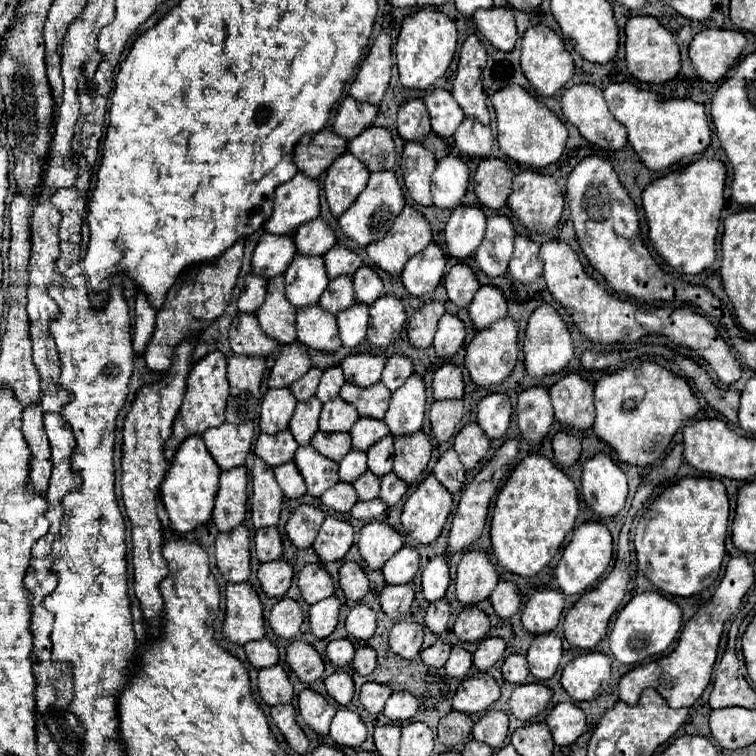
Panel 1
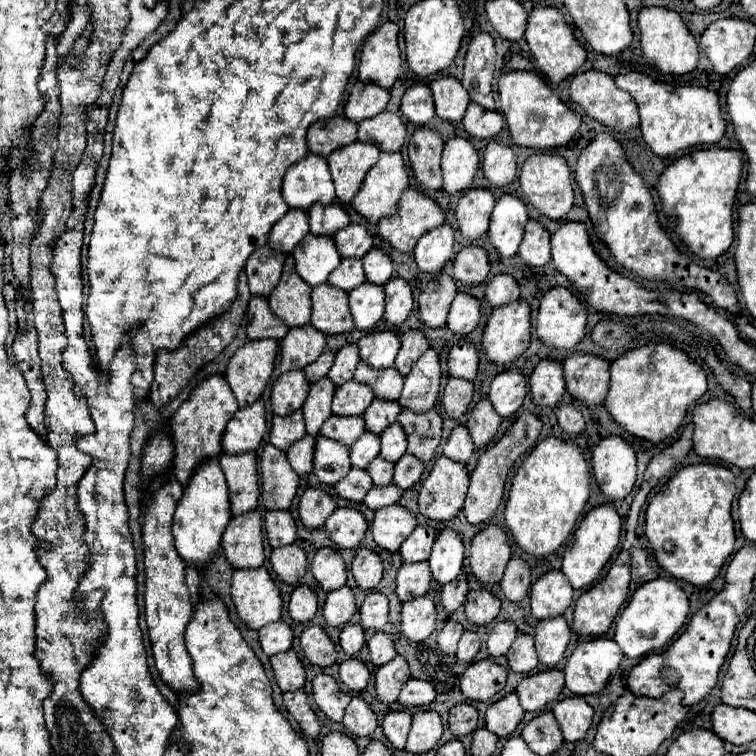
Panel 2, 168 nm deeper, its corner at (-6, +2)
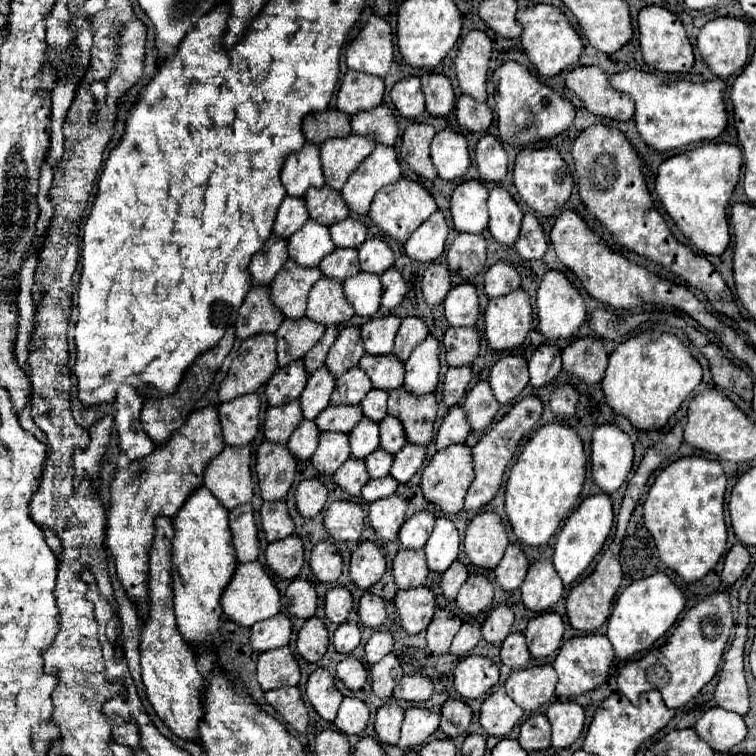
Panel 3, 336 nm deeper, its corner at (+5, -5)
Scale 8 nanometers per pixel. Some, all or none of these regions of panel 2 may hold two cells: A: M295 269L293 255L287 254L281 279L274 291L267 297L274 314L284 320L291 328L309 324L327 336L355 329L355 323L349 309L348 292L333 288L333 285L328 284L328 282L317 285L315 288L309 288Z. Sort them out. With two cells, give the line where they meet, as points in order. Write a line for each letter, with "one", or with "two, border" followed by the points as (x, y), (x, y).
A: two, border (313, 288), (310, 293), (311, 309), (309, 323)

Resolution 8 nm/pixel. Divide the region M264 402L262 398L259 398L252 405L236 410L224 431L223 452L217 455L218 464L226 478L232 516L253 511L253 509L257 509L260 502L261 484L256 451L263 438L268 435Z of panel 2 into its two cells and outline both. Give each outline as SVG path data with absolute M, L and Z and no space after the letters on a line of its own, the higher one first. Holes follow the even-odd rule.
M259 398L252 405L236 410L224 431L223 452L238 454L259 449L261 441L268 435L264 402Z
M220 452L217 460L226 478L232 516L257 509L261 498L257 453Z

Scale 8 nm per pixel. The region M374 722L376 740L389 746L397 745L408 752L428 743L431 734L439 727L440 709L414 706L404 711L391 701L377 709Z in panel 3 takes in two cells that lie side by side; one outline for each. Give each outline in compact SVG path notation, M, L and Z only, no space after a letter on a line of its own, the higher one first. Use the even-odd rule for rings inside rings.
M393 701L377 709L374 721L376 740L389 746L397 745L403 720L404 710Z
M424 706L410 707L404 711L404 720L397 746L408 752L416 746L428 743L429 737L440 724L440 709L428 709Z

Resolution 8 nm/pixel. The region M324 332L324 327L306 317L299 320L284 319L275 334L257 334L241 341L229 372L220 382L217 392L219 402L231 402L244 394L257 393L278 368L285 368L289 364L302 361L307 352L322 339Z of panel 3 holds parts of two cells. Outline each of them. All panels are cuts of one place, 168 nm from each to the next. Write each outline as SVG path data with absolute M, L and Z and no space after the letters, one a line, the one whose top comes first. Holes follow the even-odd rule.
M299 318L299 320L284 319L279 325L276 337L277 367L302 361L303 357L322 339L325 328L312 320Z
M257 334L241 341L229 372L220 382L219 402L231 402L244 394L257 393L278 369L277 364L274 334Z

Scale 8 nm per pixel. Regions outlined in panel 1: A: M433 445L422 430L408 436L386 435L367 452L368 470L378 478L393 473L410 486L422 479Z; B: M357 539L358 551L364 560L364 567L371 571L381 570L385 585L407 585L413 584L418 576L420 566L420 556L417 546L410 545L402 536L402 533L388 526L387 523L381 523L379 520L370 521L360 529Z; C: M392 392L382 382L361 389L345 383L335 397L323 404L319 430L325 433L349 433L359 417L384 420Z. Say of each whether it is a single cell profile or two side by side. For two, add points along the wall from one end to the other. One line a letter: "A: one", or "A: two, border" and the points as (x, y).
A: two, border (393, 436), (394, 449), (391, 472)
B: two, border (406, 541), (381, 567), (381, 570)
C: two, border (339, 395), (354, 408), (359, 416)

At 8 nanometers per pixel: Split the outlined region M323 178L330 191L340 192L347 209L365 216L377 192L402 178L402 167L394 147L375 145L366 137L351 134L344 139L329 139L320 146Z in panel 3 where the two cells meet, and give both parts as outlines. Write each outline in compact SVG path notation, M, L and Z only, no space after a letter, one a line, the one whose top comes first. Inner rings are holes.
M351 134L344 139L329 139L320 146L323 178L330 191L340 192L349 176L371 155L375 143Z
M376 145L373 152L368 158L365 158L359 166L353 171L351 176L340 191L342 200L345 202L347 209L354 214L365 216L368 214L371 203L377 192L388 185L397 183L402 178L402 167L398 161L398 154L394 147Z

